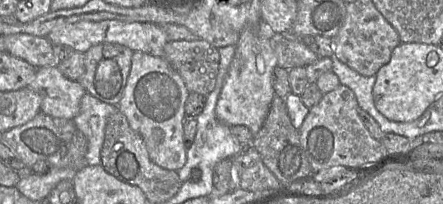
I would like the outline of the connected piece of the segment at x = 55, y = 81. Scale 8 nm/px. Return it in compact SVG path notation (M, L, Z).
M49 65L36 68L36 75L28 85L41 97L41 112L55 118L74 119L80 109L80 101L86 93L85 88L78 80L66 78L57 65Z

